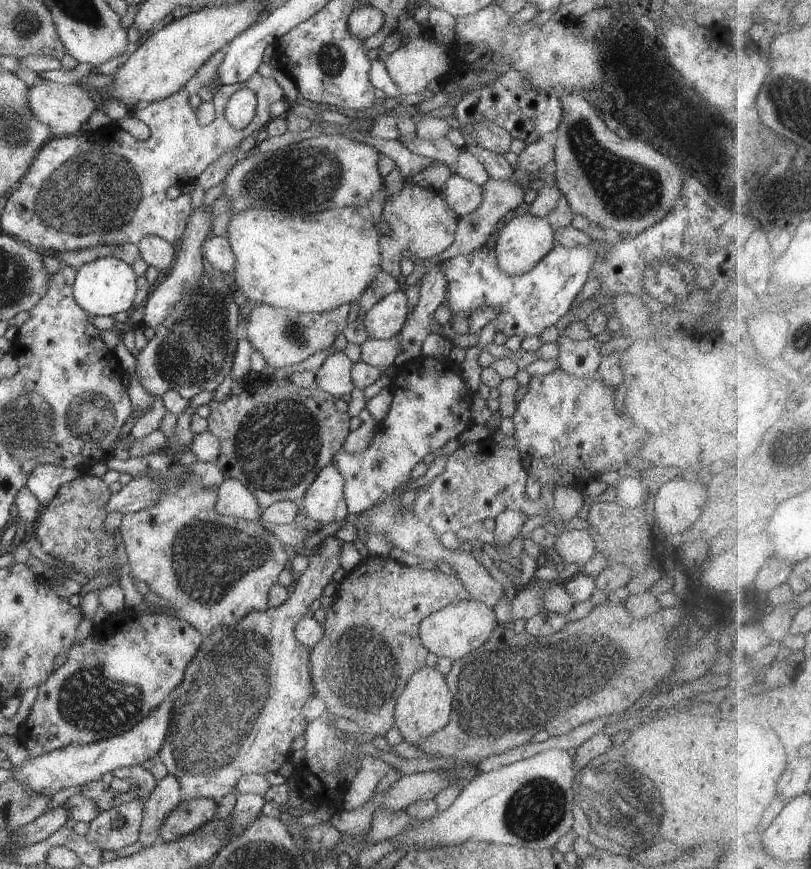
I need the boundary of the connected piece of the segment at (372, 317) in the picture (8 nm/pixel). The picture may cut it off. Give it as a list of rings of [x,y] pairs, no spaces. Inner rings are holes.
[[[402,290],[384,296],[364,314],[369,339],[390,339],[400,333],[408,314],[408,300]]]

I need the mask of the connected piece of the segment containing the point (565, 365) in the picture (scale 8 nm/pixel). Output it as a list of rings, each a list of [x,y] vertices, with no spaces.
[[[562,330],[558,340],[558,370],[562,369],[576,378],[596,377],[602,361],[600,350],[603,344],[591,337],[584,341],[570,340],[564,333],[565,330]]]

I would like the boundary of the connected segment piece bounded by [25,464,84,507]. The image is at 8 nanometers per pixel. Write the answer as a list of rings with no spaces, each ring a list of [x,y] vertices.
[[[40,464],[28,476],[25,488],[28,488],[36,496],[41,506],[44,507],[54,500],[64,484],[75,480],[82,474],[84,472],[79,469]]]

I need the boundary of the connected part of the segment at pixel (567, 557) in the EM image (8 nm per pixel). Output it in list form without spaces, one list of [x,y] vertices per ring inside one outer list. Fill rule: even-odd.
[[[572,530],[556,536],[554,551],[566,564],[584,566],[588,560],[596,554],[596,544],[590,536],[590,532],[584,530]]]

